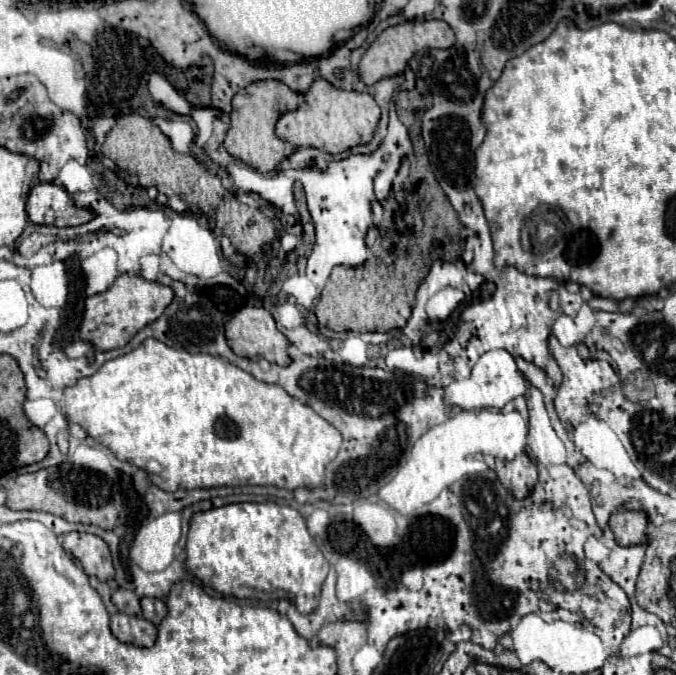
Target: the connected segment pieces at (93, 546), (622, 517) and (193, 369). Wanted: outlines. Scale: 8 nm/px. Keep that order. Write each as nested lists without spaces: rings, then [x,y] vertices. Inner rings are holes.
[[[71,531],[63,537],[63,547],[77,563],[81,563],[87,575],[95,575],[101,581],[107,581],[115,575],[109,545],[101,537]]]
[[[625,509],[625,511],[617,511],[611,515],[609,519],[609,527],[615,533],[617,543],[621,545],[643,545],[647,543],[647,515],[645,511],[633,511],[633,509]]]
[[[145,339],[137,349],[131,353],[125,353],[117,359],[109,359],[101,365],[97,373],[91,377],[81,377],[75,385],[65,389],[65,415],[69,421],[79,423],[89,437],[93,437],[97,443],[107,445],[121,461],[131,461],[139,469],[147,471],[149,481],[163,491],[175,491],[177,487],[181,489],[197,489],[197,487],[237,487],[237,485],[275,485],[281,489],[297,489],[301,485],[305,487],[319,487],[325,477],[325,467],[329,461],[335,459],[339,447],[341,447],[341,433],[327,423],[323,417],[319,417],[309,405],[303,405],[295,397],[291,397],[281,385],[275,383],[265,383],[255,379],[251,373],[239,369],[237,365],[229,363],[227,359],[221,359],[217,355],[207,355],[207,353],[187,353],[183,349],[173,349],[159,339]]]

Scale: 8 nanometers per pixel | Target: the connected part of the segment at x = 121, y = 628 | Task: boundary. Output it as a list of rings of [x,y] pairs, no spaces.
[[[111,615],[111,633],[121,643],[131,643],[137,647],[153,647],[157,641],[157,627],[151,621],[137,615]]]

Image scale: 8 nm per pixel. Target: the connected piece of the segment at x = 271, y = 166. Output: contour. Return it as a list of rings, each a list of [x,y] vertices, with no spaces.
[[[263,79],[243,87],[233,97],[231,125],[225,137],[225,149],[233,157],[245,161],[247,165],[259,171],[275,171],[279,163],[285,159],[283,141],[275,135],[275,123],[279,115],[299,107],[299,103],[301,103],[301,95],[291,91],[283,81],[277,79]]]

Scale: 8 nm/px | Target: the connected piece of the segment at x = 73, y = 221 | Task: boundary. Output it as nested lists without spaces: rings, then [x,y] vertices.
[[[37,183],[29,191],[27,215],[37,225],[83,225],[89,223],[95,213],[89,207],[77,207],[65,187],[57,183]]]

